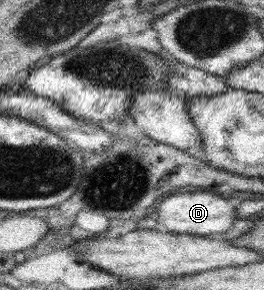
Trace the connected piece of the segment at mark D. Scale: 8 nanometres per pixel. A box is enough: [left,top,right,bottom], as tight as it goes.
[150,193,237,236]

